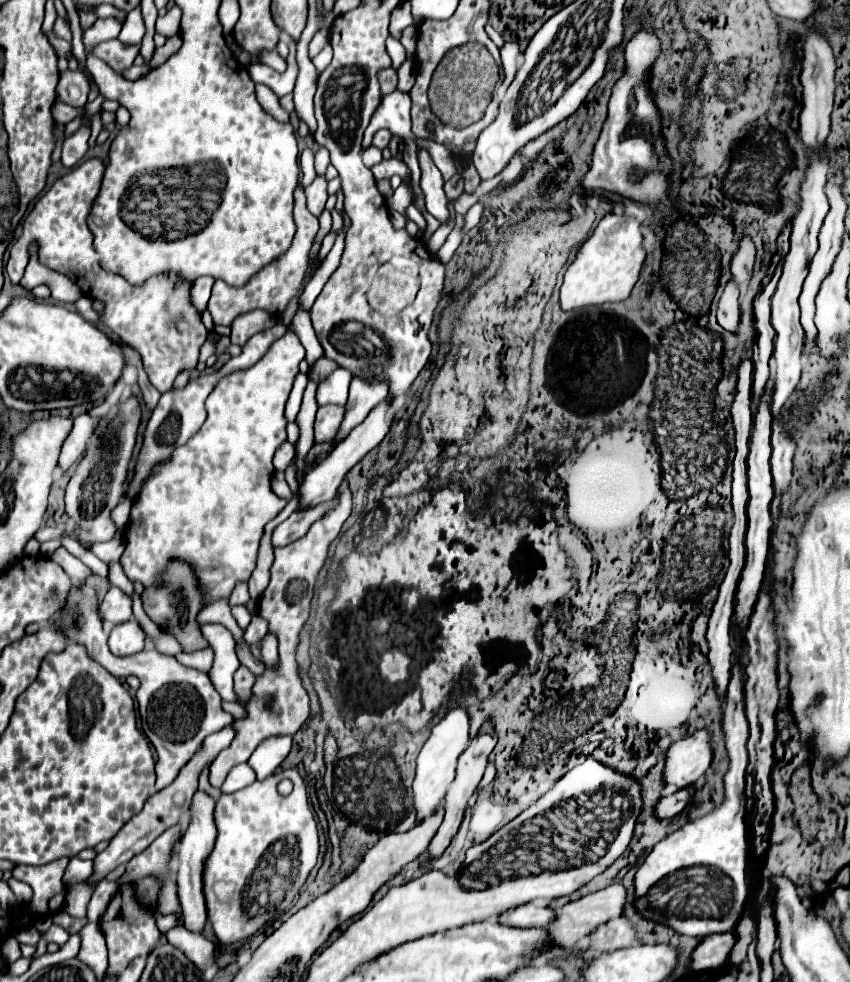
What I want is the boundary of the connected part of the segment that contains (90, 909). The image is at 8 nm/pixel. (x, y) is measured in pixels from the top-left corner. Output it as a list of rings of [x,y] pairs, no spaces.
[[[103,880],[103,882],[95,888],[95,892],[93,892],[93,896],[91,896],[91,900],[87,906],[88,921],[95,923],[100,921],[101,916],[111,901],[111,894],[113,894],[117,888],[119,888],[117,884],[107,882],[107,880]]]

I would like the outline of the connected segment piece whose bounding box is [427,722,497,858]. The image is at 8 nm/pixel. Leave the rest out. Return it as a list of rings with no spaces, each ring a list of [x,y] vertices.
[[[485,722],[485,724],[481,726],[479,734],[471,740],[471,744],[467,746],[467,750],[465,750],[463,756],[459,758],[459,764],[457,764],[457,776],[455,776],[455,780],[453,780],[453,784],[451,784],[447,796],[445,796],[445,818],[443,818],[443,824],[439,826],[439,830],[437,830],[437,834],[435,834],[435,838],[433,838],[431,846],[429,846],[429,850],[427,850],[431,858],[443,854],[443,850],[449,846],[451,838],[457,834],[459,824],[461,824],[461,820],[463,820],[463,812],[465,812],[465,808],[467,808],[467,802],[469,802],[469,798],[473,796],[475,788],[479,786],[479,782],[481,782],[481,778],[483,778],[483,774],[485,774],[485,766],[487,766],[489,754],[493,752],[495,744],[497,744],[495,726],[493,726],[491,722]]]

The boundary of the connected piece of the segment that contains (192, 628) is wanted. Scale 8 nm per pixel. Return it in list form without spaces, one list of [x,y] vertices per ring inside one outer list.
[[[175,562],[169,564],[167,576],[165,576],[165,586],[155,590],[155,588],[147,588],[143,592],[143,608],[147,612],[147,616],[155,622],[155,624],[169,624],[169,632],[181,642],[185,652],[193,652],[193,650],[201,650],[207,648],[207,640],[201,636],[199,624],[195,622],[197,612],[201,610],[201,596],[197,592],[197,580],[193,578],[191,568],[185,562]]]

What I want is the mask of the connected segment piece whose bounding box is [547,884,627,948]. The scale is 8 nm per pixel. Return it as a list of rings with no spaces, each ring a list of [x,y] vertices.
[[[611,884],[611,886],[607,886],[607,888],[599,890],[599,892],[587,894],[587,896],[583,896],[583,898],[575,900],[575,902],[565,904],[565,906],[559,910],[555,922],[551,922],[551,924],[547,926],[547,930],[549,930],[551,938],[553,938],[561,948],[575,946],[575,944],[579,944],[583,938],[589,938],[589,934],[595,932],[597,926],[607,924],[607,922],[613,920],[613,918],[619,918],[619,916],[623,914],[623,910],[625,910],[625,898],[627,898],[625,886],[623,886],[623,884]]]

